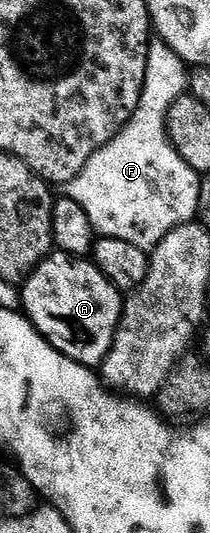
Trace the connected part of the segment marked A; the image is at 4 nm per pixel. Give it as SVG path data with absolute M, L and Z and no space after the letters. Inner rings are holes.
M57 249L45 256L24 280L21 291L23 314L57 351L84 367L100 368L115 341L121 323L122 292L96 263L74 258Z

